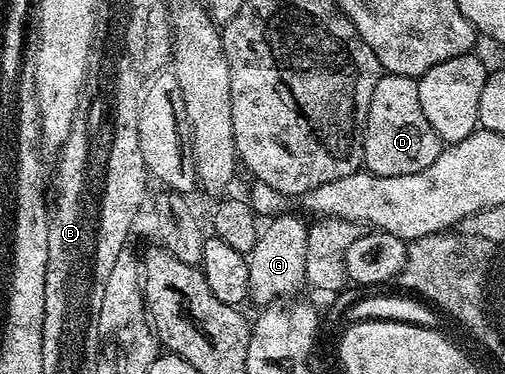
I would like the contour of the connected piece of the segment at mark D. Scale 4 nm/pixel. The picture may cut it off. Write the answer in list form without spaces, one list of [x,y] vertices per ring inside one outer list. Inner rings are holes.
[[[382,74],[375,86],[375,94],[371,94],[371,106],[367,110],[364,167],[375,176],[418,174],[439,158],[442,149],[442,141],[438,140],[431,122],[427,122],[427,114],[423,114],[423,106],[419,103],[417,80],[411,76]]]

